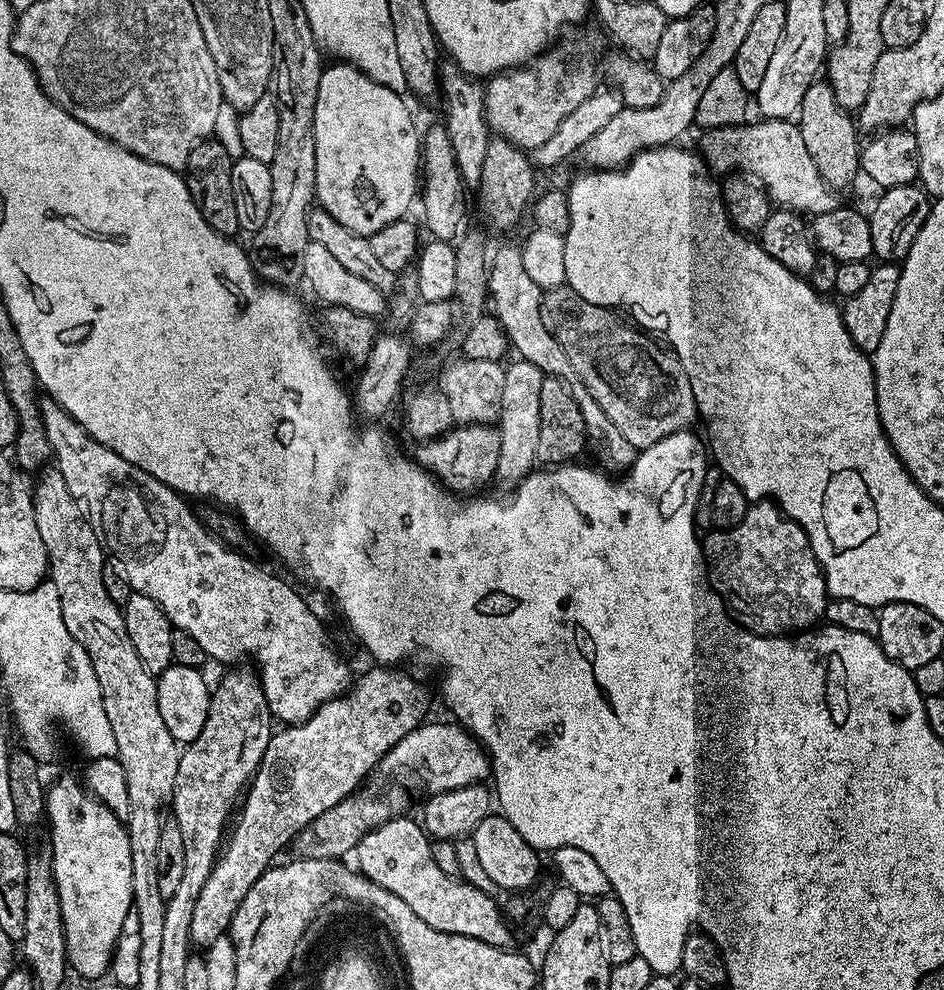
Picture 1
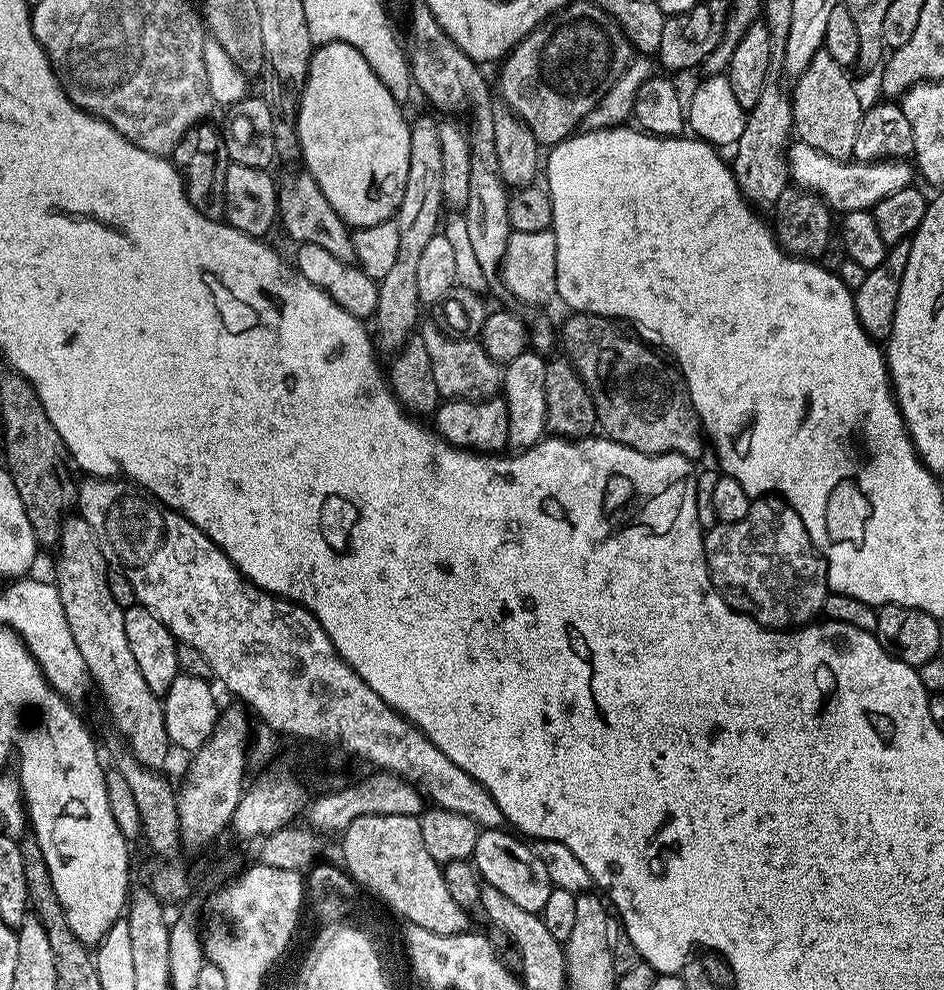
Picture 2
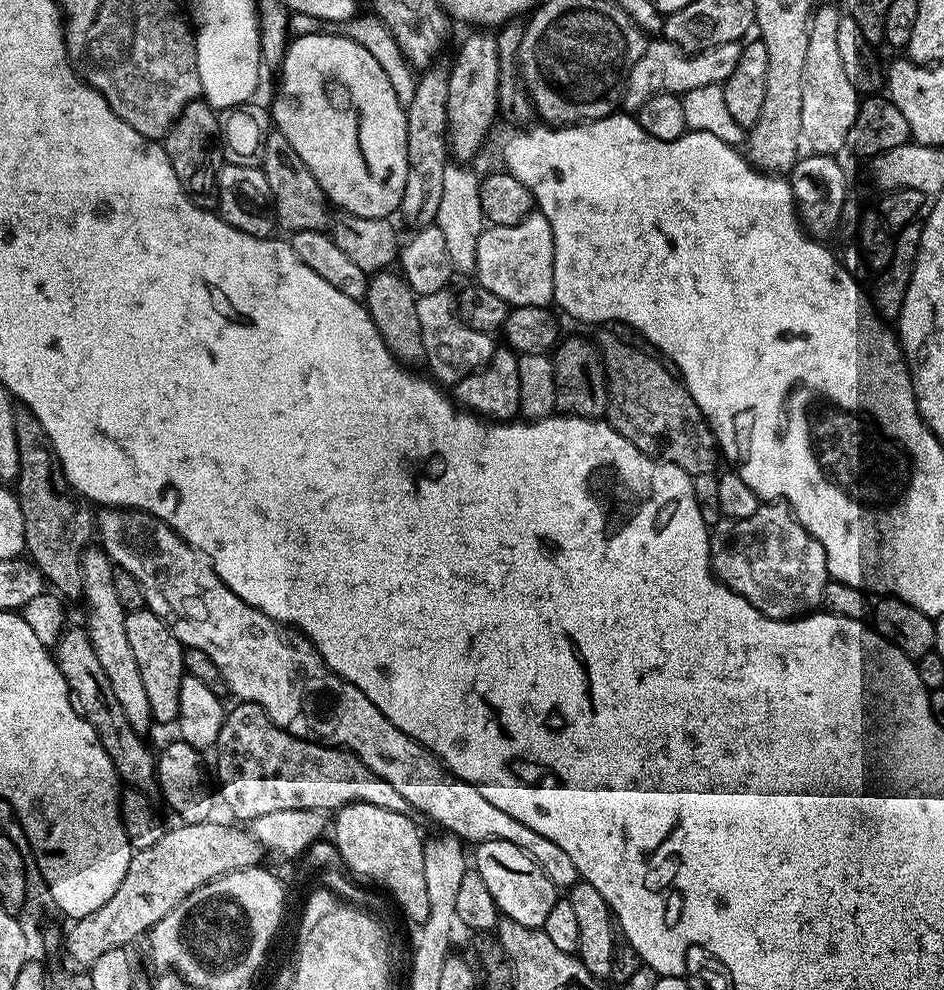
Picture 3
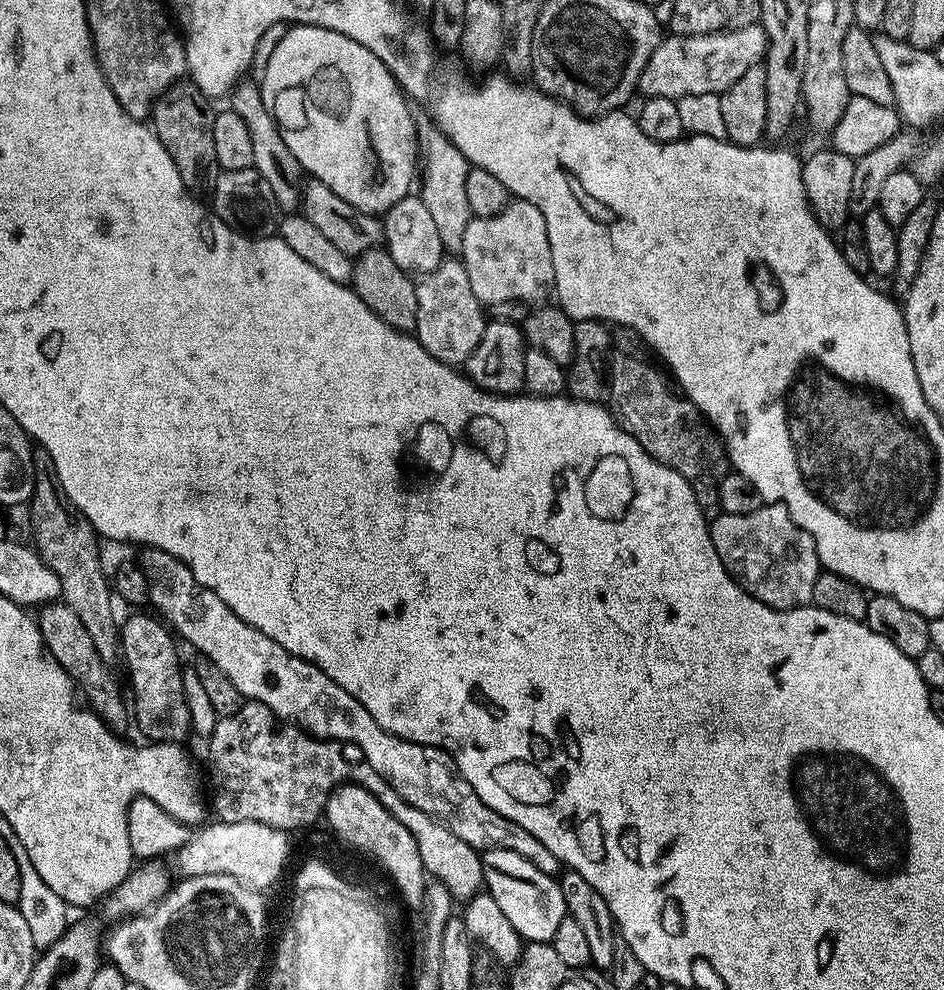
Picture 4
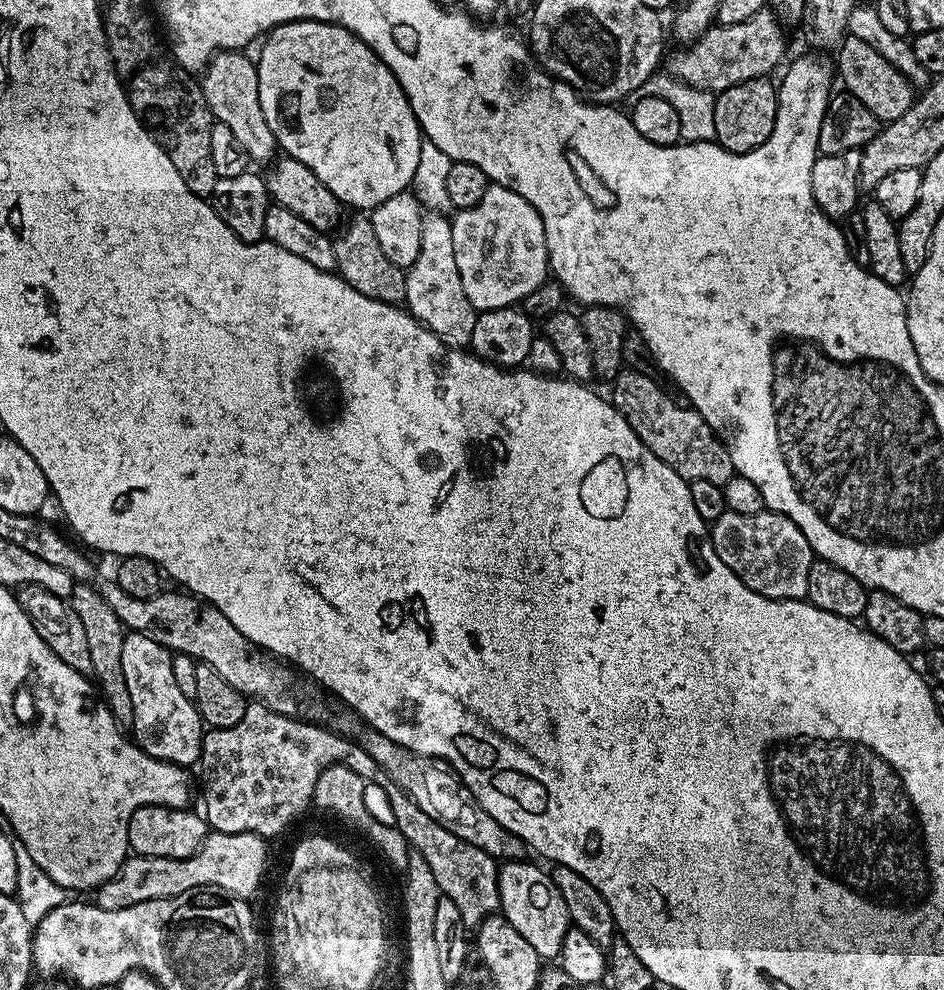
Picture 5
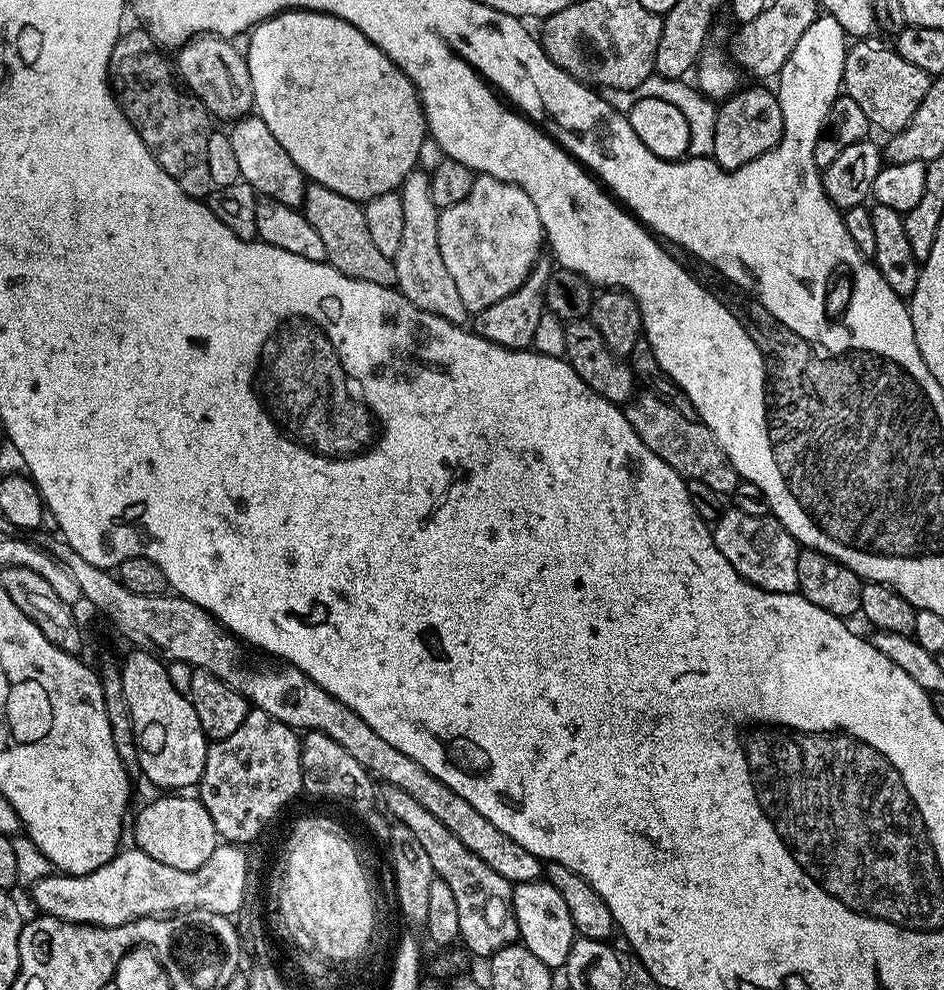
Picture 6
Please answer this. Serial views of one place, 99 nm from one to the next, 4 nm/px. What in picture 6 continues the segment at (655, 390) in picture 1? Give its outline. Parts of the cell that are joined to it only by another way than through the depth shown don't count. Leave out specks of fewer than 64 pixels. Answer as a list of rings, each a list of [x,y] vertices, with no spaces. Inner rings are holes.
[[[637,395],[627,405],[626,415],[634,434],[638,434],[645,446],[658,454],[658,458],[662,458],[662,462],[666,462],[666,466],[673,468],[685,481],[697,479],[719,494],[732,493],[736,489],[738,477],[712,431],[699,420],[688,420],[678,414],[674,406],[662,402],[659,396],[647,395]]]

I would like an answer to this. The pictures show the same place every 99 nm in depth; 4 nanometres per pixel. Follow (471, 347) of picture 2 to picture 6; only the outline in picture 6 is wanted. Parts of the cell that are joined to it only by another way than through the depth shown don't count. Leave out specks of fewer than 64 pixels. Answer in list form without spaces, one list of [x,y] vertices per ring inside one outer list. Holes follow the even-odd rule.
[[[417,170],[408,175],[398,191],[402,198],[402,246],[398,246],[396,255],[396,283],[395,287],[418,310],[426,310],[438,318],[446,318],[446,322],[454,322],[458,325],[465,323],[464,319],[470,316],[466,302],[458,295],[458,289],[454,286],[454,278],[450,278],[450,273],[446,270],[446,265],[442,263],[442,250],[438,250],[438,218],[440,209],[434,206],[434,198],[430,198],[429,173],[424,170]]]

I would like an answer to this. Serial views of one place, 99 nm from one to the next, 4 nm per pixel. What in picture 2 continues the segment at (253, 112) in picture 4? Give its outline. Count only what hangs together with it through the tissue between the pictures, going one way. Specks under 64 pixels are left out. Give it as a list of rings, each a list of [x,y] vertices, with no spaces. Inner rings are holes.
[[[306,170],[300,172],[292,172],[283,181],[278,184],[278,220],[288,231],[288,236],[292,240],[296,240],[297,245],[313,244],[314,246],[322,246],[322,250],[327,250],[329,254],[334,254],[334,258],[338,258],[347,264],[353,263],[356,259],[354,254],[354,242],[352,241],[352,232],[347,224],[334,210],[334,206],[330,206],[330,202],[326,202],[326,194],[322,194],[322,190],[318,186],[318,182],[314,182],[314,178]]]

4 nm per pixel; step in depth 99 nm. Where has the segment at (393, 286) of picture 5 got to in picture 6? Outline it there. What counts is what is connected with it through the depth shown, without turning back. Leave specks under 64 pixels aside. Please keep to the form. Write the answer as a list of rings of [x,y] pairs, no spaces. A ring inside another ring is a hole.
[[[309,183],[304,195],[302,211],[304,217],[310,222],[310,226],[314,226],[314,230],[318,230],[318,238],[322,238],[322,242],[326,246],[326,261],[334,266],[334,270],[338,270],[350,278],[358,278],[362,282],[374,282],[374,286],[390,288],[395,285],[395,259],[386,254],[381,254],[376,248],[370,235],[370,229],[366,226],[366,214],[364,213],[364,204],[361,201],[346,198],[321,184]]]

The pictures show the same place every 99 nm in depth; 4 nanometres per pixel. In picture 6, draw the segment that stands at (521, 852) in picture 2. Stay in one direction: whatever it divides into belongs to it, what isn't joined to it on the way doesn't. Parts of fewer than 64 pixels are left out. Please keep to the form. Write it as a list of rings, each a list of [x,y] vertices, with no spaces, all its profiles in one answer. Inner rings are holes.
[[[544,878],[515,885],[512,889],[512,913],[520,931],[519,943],[526,945],[530,954],[539,958],[547,968],[563,969],[578,933],[570,918],[570,910],[566,910],[566,902],[556,887]]]

